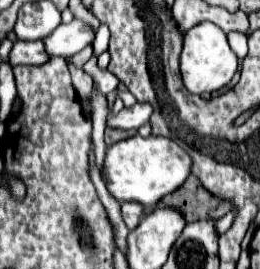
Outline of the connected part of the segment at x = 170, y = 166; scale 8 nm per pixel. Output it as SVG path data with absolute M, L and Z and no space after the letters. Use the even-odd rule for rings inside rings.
M129 137L115 145L109 145L105 151L105 163L101 169L101 177L107 185L107 191L119 201L135 201L145 207L157 203L161 197L173 193L191 173L189 155L167 137Z

